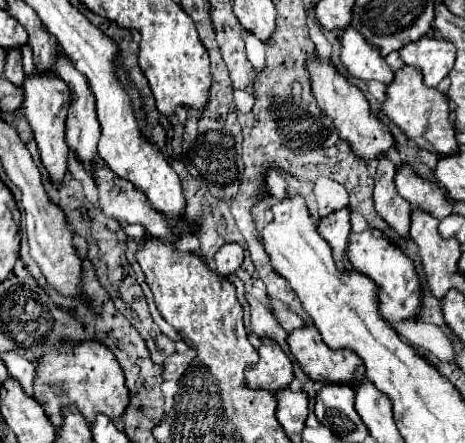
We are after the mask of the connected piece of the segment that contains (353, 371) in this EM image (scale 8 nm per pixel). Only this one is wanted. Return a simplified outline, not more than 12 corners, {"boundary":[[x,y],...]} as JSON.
{"boundary":[[315,327],[287,339],[317,383],[355,383],[361,359],[329,349]]}

